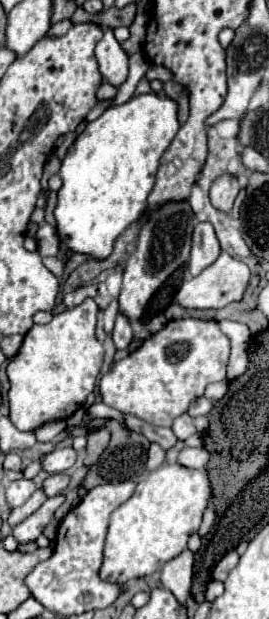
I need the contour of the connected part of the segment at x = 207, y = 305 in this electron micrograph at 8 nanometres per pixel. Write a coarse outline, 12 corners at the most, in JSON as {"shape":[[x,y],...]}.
{"shape":[[221,253],[175,299],[189,309],[219,309],[243,297],[251,273]]}

